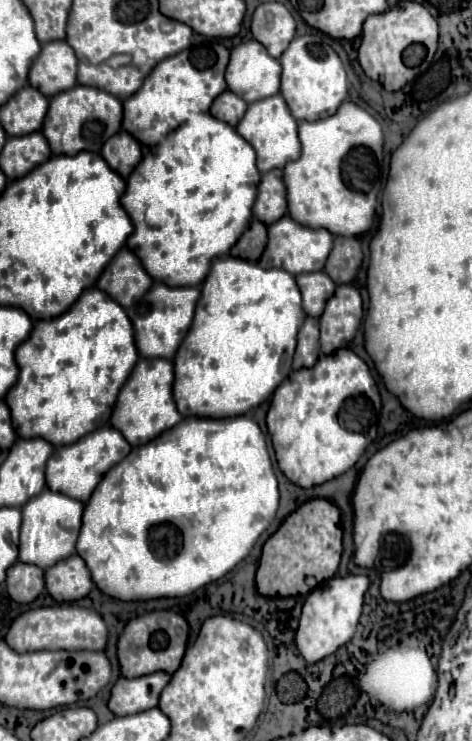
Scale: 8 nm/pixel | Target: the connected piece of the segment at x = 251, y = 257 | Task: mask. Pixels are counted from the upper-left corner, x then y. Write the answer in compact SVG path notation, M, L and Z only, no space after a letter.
M253 220L251 226L245 230L245 234L237 240L237 244L231 248L231 256L235 258L243 258L249 262L257 262L263 254L267 242L267 228L263 222Z

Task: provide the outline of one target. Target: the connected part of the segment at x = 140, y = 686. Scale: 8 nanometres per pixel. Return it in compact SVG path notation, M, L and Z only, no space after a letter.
M155 672L141 678L119 678L113 686L109 710L117 716L127 716L135 712L143 712L147 708L155 708L159 702L159 694L169 682L169 674Z

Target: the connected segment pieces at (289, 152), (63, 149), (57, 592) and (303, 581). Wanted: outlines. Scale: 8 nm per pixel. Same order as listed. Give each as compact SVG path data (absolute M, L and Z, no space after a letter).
M281 94L249 104L243 120L237 124L237 132L255 148L259 172L283 168L287 162L297 160L301 154L301 142L297 138L297 120L291 116Z
M73 86L71 90L59 92L51 98L49 110L43 124L43 134L49 140L53 154L75 154L75 152L99 152L103 144L121 128L123 104L117 96L91 86Z
M73 554L45 570L45 584L53 600L75 602L89 594L93 580L87 572L87 566L83 564L83 558Z
M315 498L299 506L263 544L257 570L257 590L263 596L305 596L319 584L333 578L343 550L343 530L339 524L341 512L329 500Z

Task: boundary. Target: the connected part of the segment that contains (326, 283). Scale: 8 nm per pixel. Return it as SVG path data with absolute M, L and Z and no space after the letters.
M325 272L299 274L295 280L297 280L301 296L303 296L305 314L313 316L313 318L319 318L323 314L325 302L335 292L335 282Z

